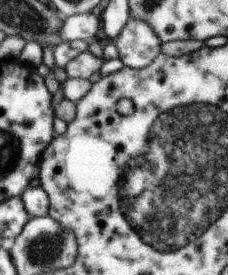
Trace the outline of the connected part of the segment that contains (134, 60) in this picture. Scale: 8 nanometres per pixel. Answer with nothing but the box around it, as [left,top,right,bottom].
[112,16,161,68]

